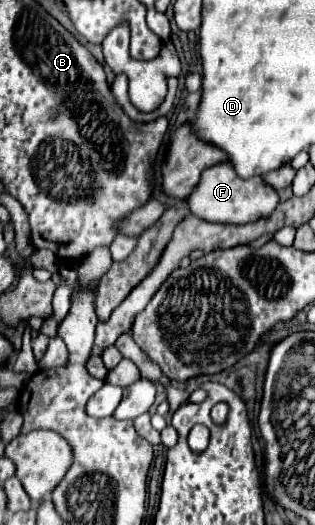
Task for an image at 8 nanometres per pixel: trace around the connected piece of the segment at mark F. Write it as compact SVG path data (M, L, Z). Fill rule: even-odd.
M228 161L206 169L202 173L198 189L186 199L190 213L194 213L196 217L212 223L232 223L232 225L244 225L268 217L276 209L278 201L280 201L278 193L272 187L268 187L262 181L262 177L252 177L244 181L236 175L234 167Z

